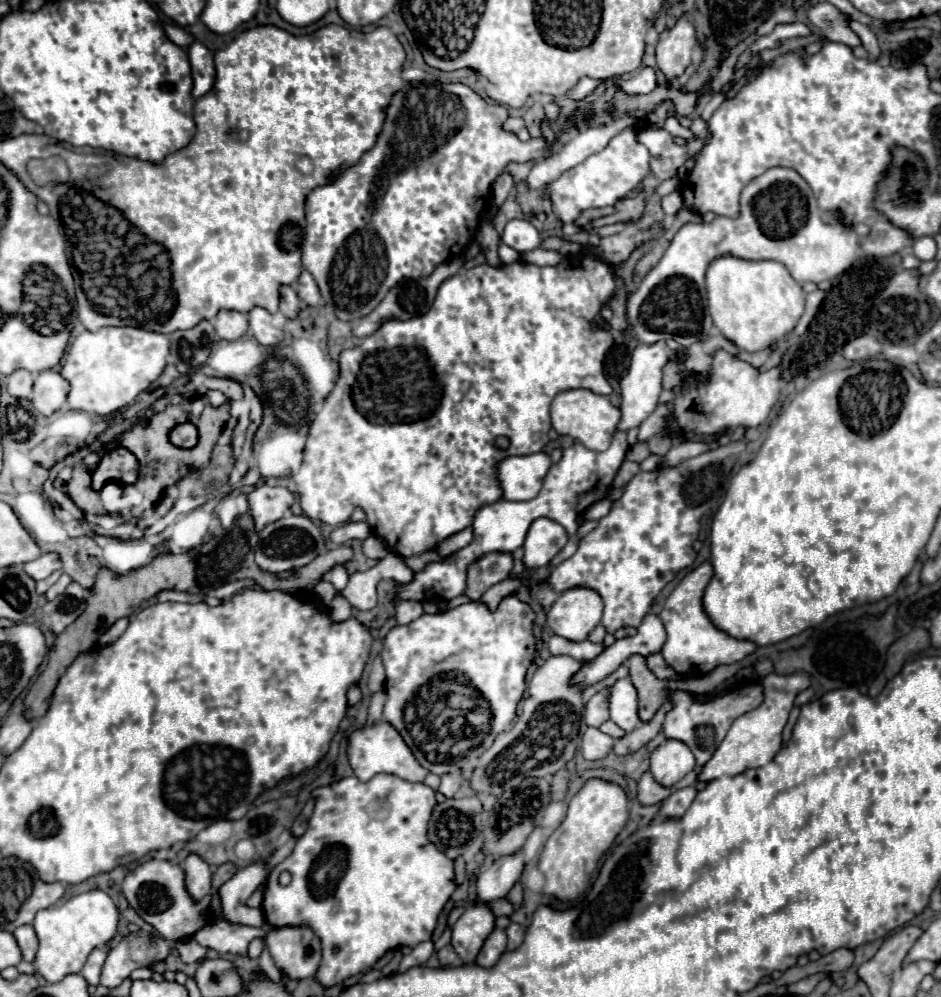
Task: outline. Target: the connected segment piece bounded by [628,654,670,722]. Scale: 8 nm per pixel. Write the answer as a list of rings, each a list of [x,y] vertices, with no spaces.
[[[634,654],[628,660],[628,668],[630,668],[630,680],[638,690],[638,716],[642,722],[648,722],[664,704],[670,692],[670,682],[656,678],[648,670],[644,656]]]

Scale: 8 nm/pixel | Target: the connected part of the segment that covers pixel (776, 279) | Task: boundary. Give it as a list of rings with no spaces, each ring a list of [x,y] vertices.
[[[734,256],[716,258],[706,272],[706,288],[708,288],[708,310],[718,326],[718,330],[732,340],[740,350],[746,352],[760,352],[776,344],[778,340],[786,338],[798,324],[800,316],[804,314],[804,290],[802,286],[792,280],[788,268],[774,260],[740,260]]]

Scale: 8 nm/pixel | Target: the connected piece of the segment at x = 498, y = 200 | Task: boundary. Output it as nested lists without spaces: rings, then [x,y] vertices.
[[[508,172],[500,174],[500,176],[494,180],[494,184],[492,184],[492,198],[494,198],[494,204],[500,206],[500,204],[508,198],[512,186],[514,186],[512,174],[508,174]]]

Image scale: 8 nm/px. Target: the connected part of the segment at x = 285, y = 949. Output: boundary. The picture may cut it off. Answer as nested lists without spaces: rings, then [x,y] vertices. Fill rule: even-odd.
[[[274,928],[266,938],[266,946],[282,976],[304,980],[316,974],[320,964],[320,940],[310,928]]]

